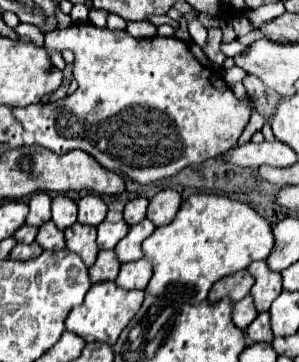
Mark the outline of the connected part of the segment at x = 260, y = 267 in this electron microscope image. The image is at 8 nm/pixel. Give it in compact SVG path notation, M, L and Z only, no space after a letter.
M265 261L251 263L247 271L253 273L253 277L255 277L251 297L255 299L257 311L269 311L273 299L283 291L281 289L281 273L271 271Z

